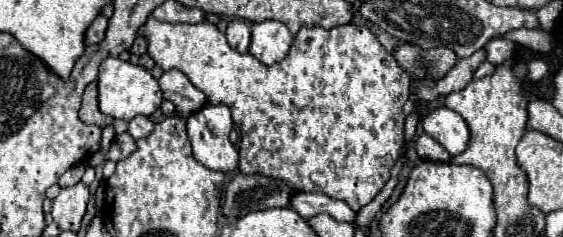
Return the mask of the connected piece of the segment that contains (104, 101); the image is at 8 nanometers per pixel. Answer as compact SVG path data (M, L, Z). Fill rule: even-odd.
M107 57L99 67L99 109L101 113L113 117L113 119L125 119L131 121L137 115L151 117L153 111L157 111L163 103L163 93L159 89L157 79L141 65L133 65L127 61L121 61L119 57Z

